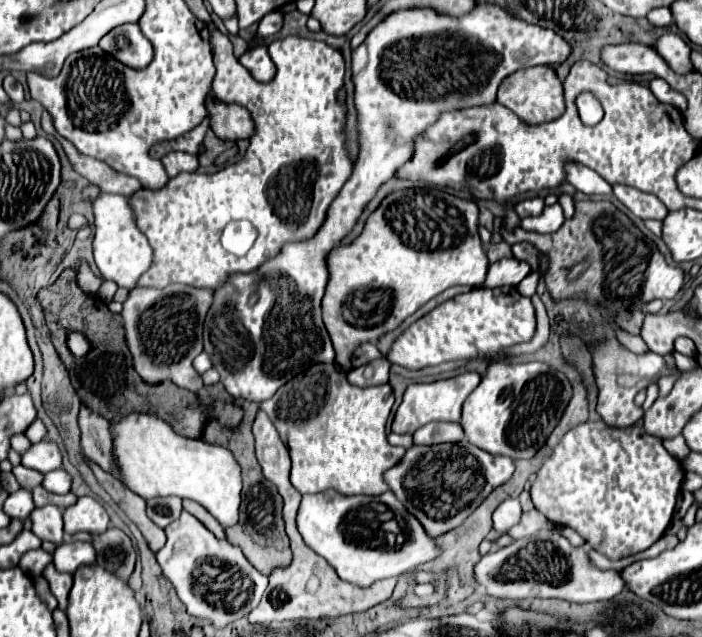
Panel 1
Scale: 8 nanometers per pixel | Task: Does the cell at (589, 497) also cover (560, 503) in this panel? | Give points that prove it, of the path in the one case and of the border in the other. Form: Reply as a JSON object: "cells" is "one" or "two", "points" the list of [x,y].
{"cells":"one","points":[[563,500]]}

